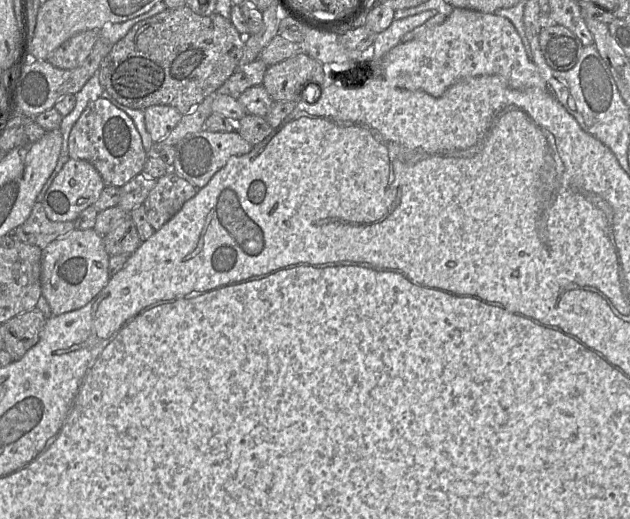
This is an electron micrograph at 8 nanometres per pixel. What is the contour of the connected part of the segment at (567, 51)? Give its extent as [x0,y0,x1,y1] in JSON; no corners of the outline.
[539,24,584,71]

